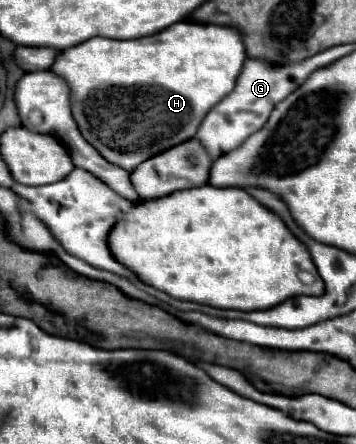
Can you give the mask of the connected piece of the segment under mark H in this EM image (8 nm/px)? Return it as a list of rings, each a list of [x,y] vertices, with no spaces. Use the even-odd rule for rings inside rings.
[[[185,20],[139,40],[91,38],[63,50],[51,70],[63,76],[71,86],[73,116],[83,138],[95,146],[105,160],[125,170],[133,170],[143,160],[193,138],[205,114],[233,92],[245,60],[247,52],[239,28]]]

